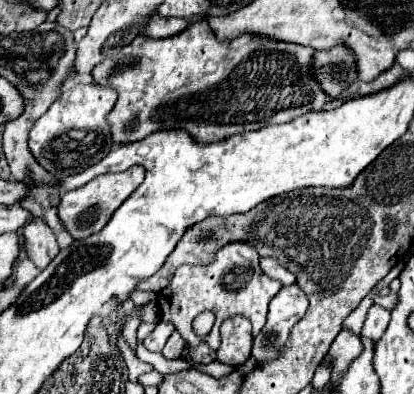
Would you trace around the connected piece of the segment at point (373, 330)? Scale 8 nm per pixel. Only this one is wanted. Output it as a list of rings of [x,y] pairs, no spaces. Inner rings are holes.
[[[371,306],[361,336],[369,336],[369,338],[373,338],[373,340],[379,340],[381,334],[383,334],[383,330],[387,328],[389,316],[391,316],[389,310],[385,310],[385,308],[381,308],[381,306]]]

